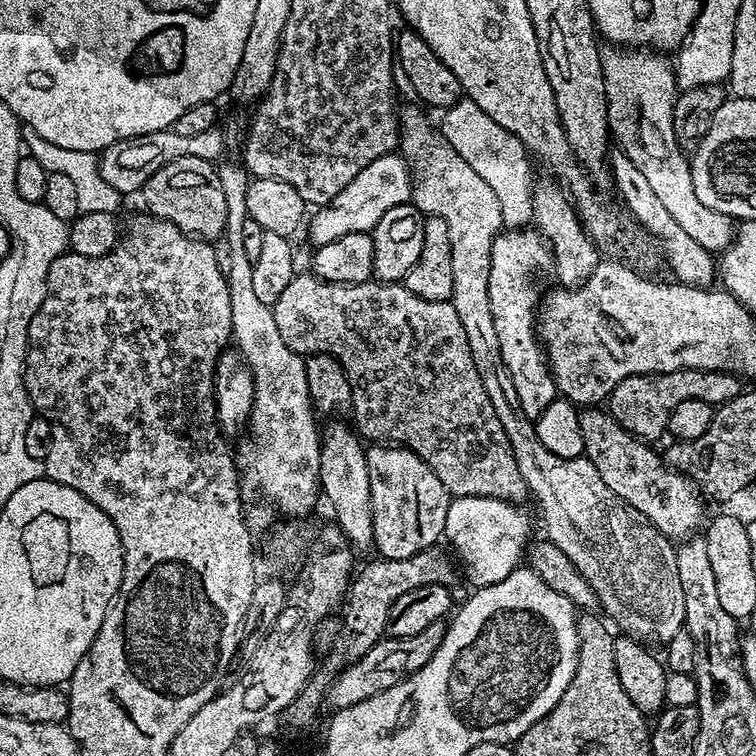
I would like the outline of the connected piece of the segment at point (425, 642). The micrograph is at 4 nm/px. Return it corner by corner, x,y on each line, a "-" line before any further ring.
439,620
430,622
430,626
426,626
426,630
419,634
410,634
406,638
381,638
373,648
366,650
366,654
362,654
362,658
335,673
333,680
336,681
333,684
331,681
326,688
327,707
332,707
332,710
352,708
358,702
366,702
366,698
374,694
390,690
390,686
398,686
398,682
422,670
422,666
426,666
426,662
434,658
447,632
448,624
444,620

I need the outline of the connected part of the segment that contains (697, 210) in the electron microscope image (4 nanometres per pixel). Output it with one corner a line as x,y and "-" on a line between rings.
624,46
605,47
601,51
600,61
608,95
608,127
615,143
616,140
620,143
617,144
619,151
624,152
626,158
634,162
634,166
638,166
639,172
648,179
649,185
654,189
654,195
662,201
663,208
676,219
682,230
686,230
686,234
690,234
690,238
694,238
694,242
698,242
698,246
713,254
723,252
732,244
734,221
732,217
718,210
710,210
710,206
700,201
698,194
694,194
692,189
690,160
674,134
674,106
678,89
673,61
656,50
629,50

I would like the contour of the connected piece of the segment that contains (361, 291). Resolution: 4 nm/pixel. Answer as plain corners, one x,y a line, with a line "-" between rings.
307,270
293,276
290,286
278,294
278,302
270,307
278,334
282,334
282,342
290,350
305,358
324,352
346,370
352,387
350,416
356,419
355,431
365,441
409,448
438,474
438,482
446,486
449,497
481,496
517,505
529,499
518,462
514,462
514,450
510,450
510,438
506,438
506,430
502,430
502,422
494,414
478,366
474,366
466,330
462,330
458,310
451,302
418,298
400,282
384,284
373,278
361,284
335,284
320,280

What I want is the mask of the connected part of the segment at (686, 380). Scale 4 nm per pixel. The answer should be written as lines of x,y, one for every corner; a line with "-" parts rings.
682,369
681,372
661,372
651,376
631,376
618,386
614,386
612,395
606,401
607,411
630,434
634,434
645,442
656,442
665,435
668,426
668,415
686,398
698,398
702,402
719,406
733,400
742,391
742,384
733,373
699,372
698,370

